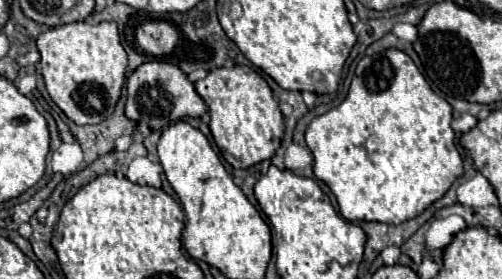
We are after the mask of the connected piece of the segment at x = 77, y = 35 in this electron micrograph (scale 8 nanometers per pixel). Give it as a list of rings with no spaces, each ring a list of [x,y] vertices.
[[[66,23],[40,33],[36,47],[42,57],[40,67],[46,91],[70,121],[76,125],[94,125],[112,115],[120,99],[128,63],[116,23]]]

